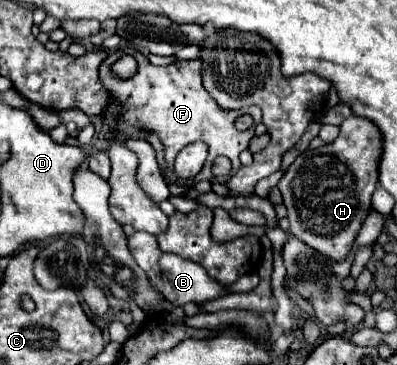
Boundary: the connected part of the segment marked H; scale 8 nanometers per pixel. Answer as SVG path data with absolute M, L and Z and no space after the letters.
M351 115L339 125L339 129L339 137L333 143L301 153L279 181L283 205L287 207L289 231L311 249L333 261L345 261L349 257L353 239L369 215L371 195L377 189L377 163L381 159L381 131L377 131L377 125L369 123L369 119Z

